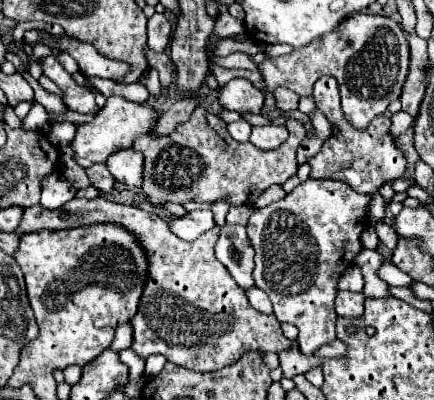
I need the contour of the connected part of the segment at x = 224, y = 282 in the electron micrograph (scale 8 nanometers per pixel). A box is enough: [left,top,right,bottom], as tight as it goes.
[18,198,292,372]

